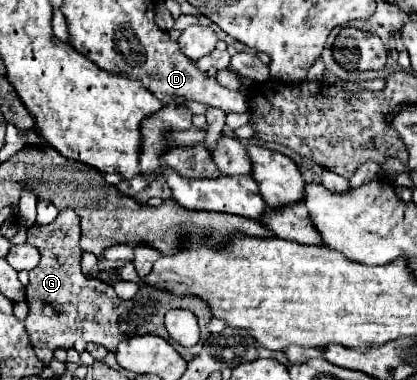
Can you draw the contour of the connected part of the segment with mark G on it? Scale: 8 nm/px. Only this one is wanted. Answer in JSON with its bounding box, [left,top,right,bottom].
[25,208,211,364]

